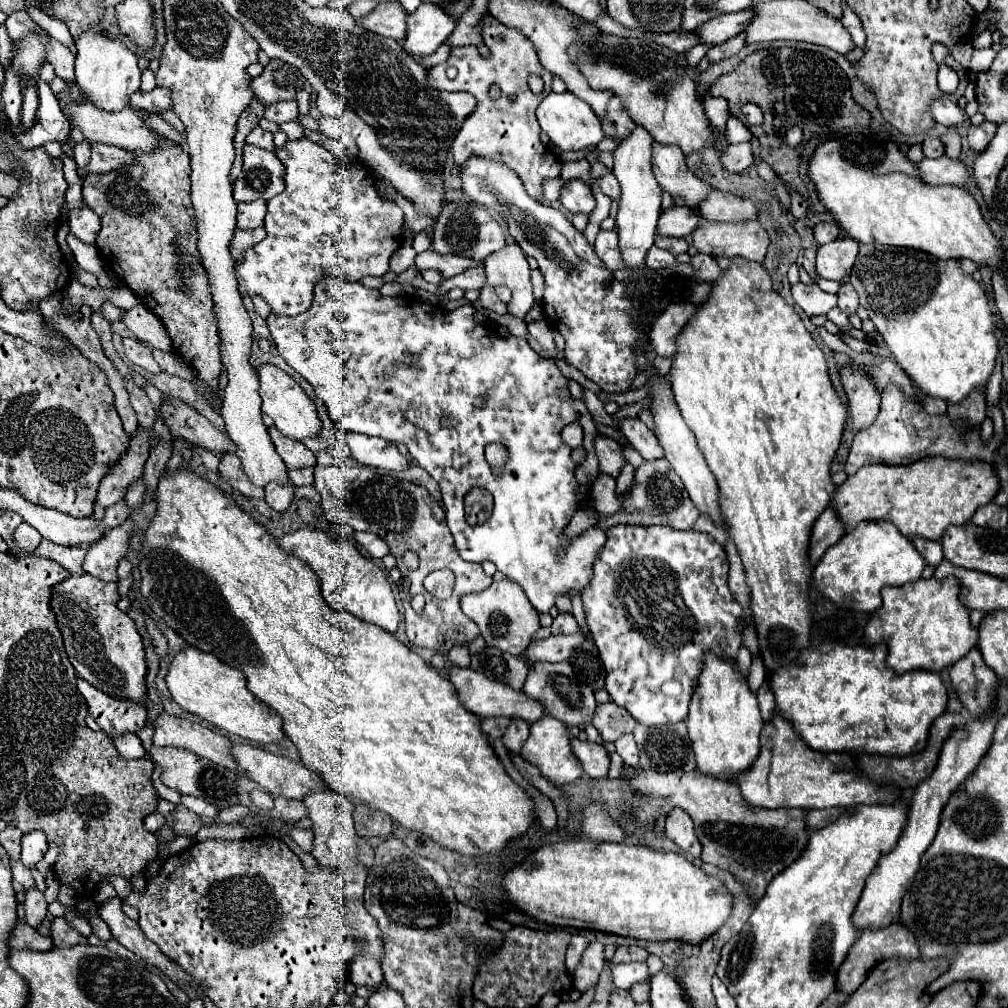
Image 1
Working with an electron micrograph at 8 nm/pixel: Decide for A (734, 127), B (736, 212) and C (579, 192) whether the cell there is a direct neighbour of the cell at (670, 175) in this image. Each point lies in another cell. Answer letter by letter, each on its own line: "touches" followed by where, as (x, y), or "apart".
A: apart
B: touches (702, 199)
C: apart

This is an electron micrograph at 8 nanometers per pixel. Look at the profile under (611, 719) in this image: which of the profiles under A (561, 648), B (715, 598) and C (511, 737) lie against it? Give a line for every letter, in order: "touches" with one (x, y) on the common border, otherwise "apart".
A: apart
B: touches (625, 710)
C: apart

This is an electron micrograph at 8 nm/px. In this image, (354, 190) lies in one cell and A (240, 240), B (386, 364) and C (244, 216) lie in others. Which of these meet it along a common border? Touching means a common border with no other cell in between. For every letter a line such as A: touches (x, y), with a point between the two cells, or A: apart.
A: touches (254, 244)
B: touches (313, 295)
C: touches (266, 212)

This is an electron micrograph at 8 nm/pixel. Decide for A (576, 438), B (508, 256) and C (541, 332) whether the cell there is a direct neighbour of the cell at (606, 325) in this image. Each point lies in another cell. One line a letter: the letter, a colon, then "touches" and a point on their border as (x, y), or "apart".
A: apart
B: touches (521, 248)
C: touches (548, 323)

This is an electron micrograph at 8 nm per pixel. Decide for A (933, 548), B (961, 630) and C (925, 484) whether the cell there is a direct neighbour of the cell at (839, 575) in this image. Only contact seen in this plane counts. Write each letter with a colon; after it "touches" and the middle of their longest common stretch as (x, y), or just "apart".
A: touches (919, 552)
B: touches (893, 586)
C: touches (883, 520)

